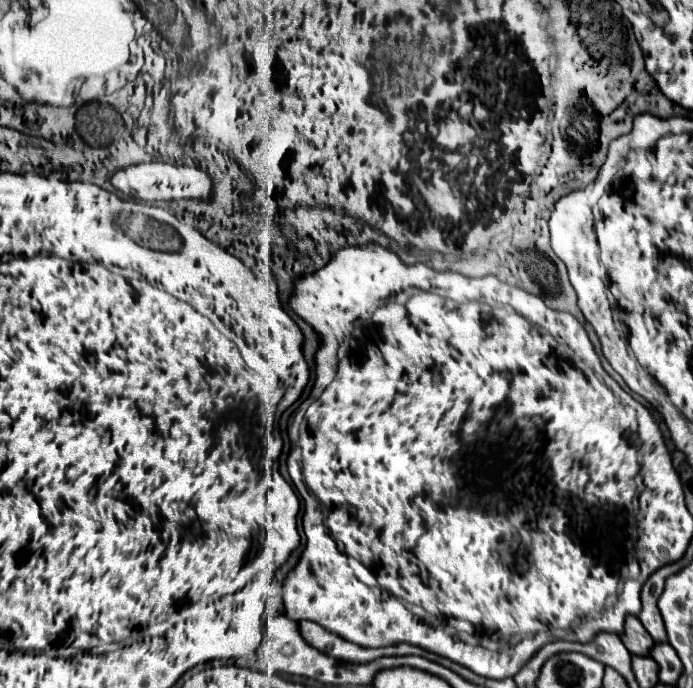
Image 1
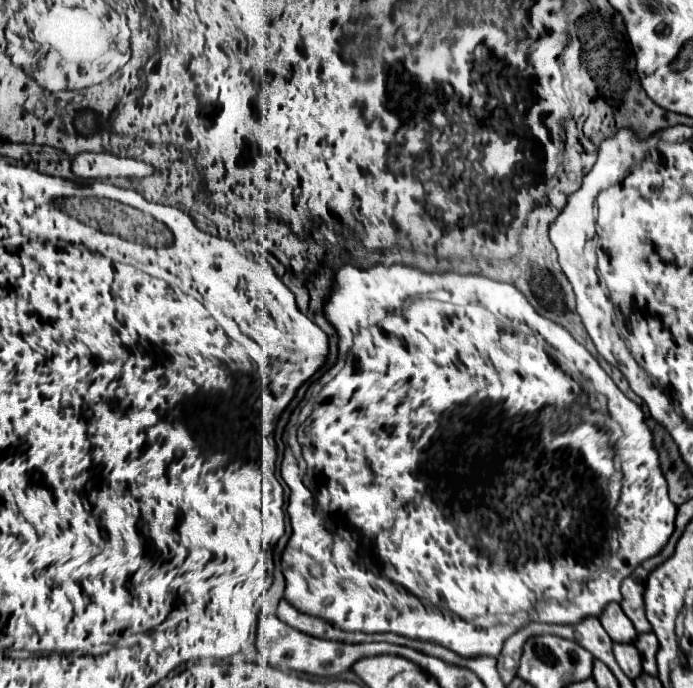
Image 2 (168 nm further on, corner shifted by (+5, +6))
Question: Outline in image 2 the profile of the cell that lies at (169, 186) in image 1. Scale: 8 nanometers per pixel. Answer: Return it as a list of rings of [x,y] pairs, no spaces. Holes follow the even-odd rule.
[[[78,154],[72,160],[72,172],[80,178],[148,178],[158,172],[148,162],[134,158],[118,158],[114,154]]]

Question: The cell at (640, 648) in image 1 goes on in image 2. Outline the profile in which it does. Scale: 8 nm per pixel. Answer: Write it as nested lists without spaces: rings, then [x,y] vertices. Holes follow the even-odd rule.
[[[610,602],[606,606],[606,610],[600,616],[600,622],[614,642],[634,642],[634,638],[638,636],[630,618],[626,618],[626,614],[618,602]]]

